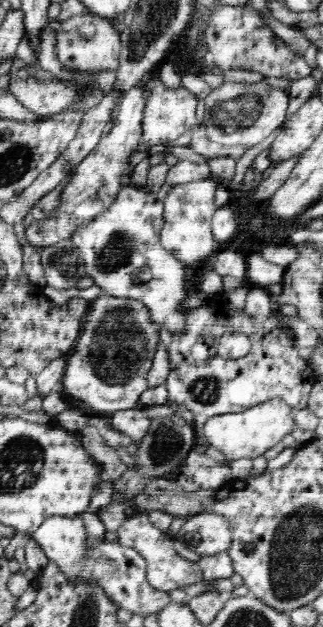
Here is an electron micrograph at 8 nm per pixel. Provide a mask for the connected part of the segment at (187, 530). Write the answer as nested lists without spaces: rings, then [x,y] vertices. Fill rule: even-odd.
[[[204,511],[186,518],[185,524],[177,533],[177,540],[201,557],[211,556],[229,551],[232,533],[225,516]]]

